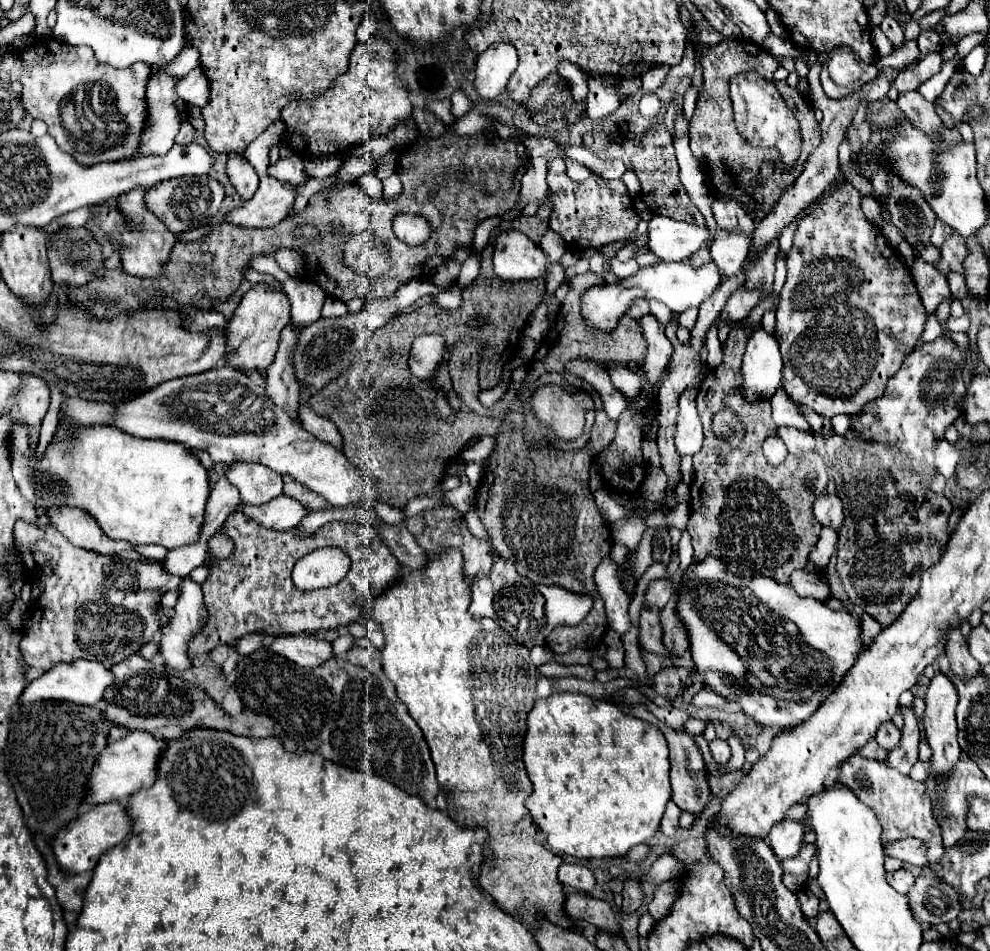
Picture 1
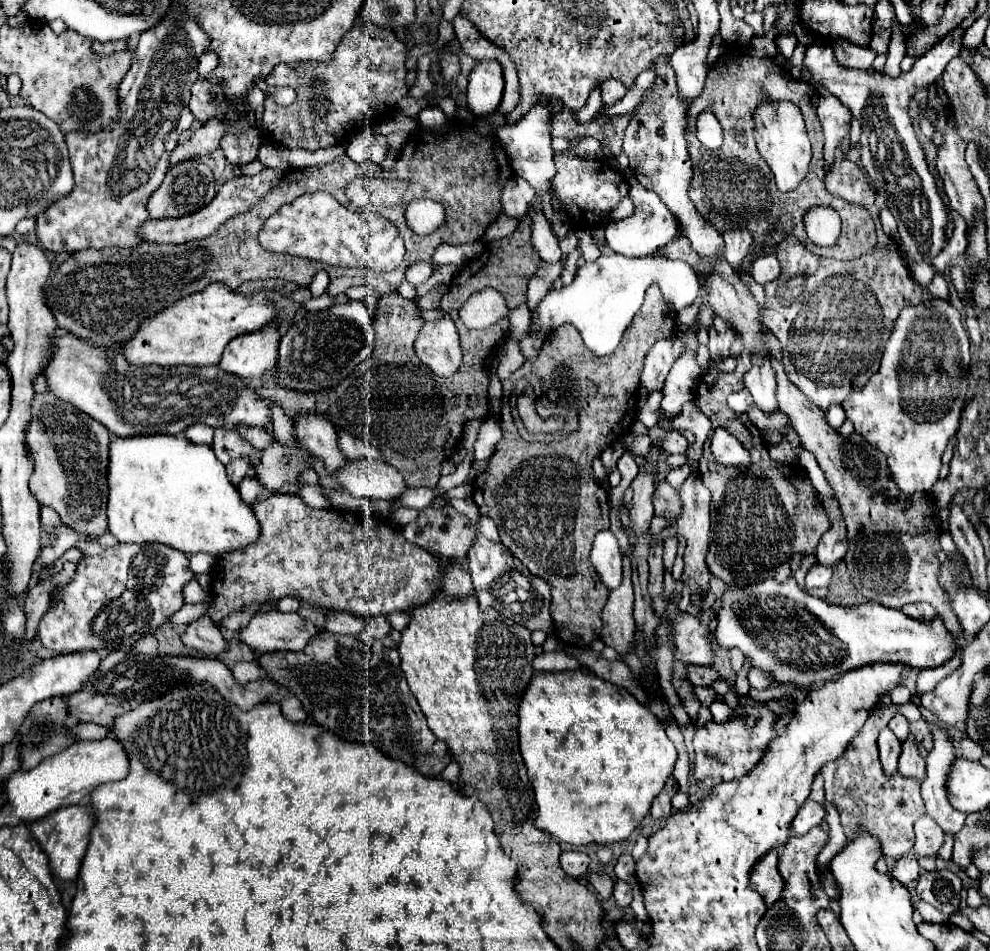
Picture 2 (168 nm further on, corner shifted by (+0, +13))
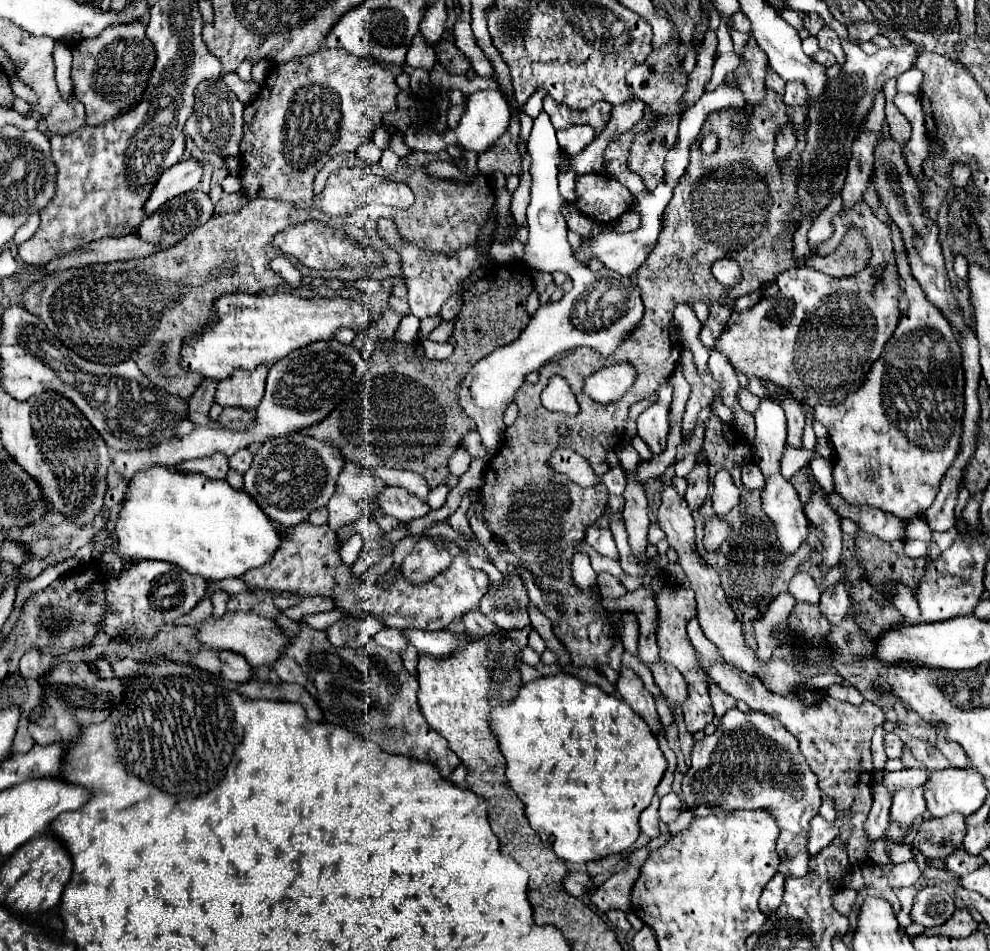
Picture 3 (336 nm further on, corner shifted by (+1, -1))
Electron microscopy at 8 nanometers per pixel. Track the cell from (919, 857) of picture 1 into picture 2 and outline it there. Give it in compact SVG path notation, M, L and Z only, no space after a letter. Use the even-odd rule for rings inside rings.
M923 816L915 822L913 852L917 856L937 856L943 842L945 842L945 834L933 818Z

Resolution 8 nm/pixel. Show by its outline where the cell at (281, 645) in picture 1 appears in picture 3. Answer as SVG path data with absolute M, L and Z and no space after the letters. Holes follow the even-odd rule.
M226 612L220 618L208 618L206 622L200 624L196 638L206 646L206 648L216 648L216 650L232 650L242 654L250 666L258 668L264 664L272 664L282 656L288 638L284 632L276 626L274 620L256 614L256 612Z

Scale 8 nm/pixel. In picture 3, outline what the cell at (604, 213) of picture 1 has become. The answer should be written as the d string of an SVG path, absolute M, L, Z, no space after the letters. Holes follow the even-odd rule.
M604 174L576 178L576 208L596 222L614 222L620 214L632 208L634 196L620 182Z

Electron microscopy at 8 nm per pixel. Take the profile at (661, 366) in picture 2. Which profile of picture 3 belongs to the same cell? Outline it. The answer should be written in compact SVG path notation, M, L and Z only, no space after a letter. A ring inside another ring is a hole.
M660 386L658 400L636 418L638 436L648 444L652 458L666 450L666 440L668 440L668 430L670 430L668 426L670 402L672 402L672 388Z

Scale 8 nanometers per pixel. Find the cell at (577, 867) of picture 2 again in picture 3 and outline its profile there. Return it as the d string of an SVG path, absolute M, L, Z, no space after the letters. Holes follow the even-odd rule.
M570 872L566 876L566 880L564 880L564 888L566 888L566 892L570 896L582 898L594 888L594 884L592 884L592 878L588 874L584 874L584 872Z

